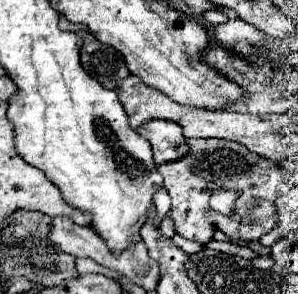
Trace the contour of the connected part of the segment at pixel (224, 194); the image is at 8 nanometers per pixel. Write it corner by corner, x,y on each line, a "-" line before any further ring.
218,190
214,194
214,198
210,198
210,206
220,212
220,214
232,214
234,210
234,200
236,200
236,192
230,190

